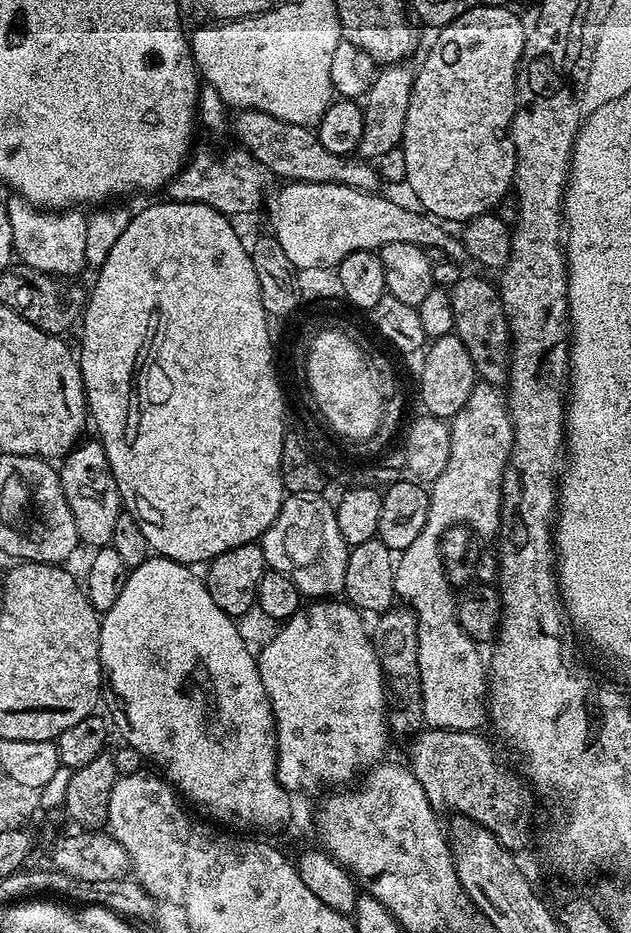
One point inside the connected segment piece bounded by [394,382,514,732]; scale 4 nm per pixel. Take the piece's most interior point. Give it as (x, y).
(454, 686)

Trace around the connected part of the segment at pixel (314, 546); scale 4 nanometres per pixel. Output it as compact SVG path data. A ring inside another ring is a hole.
M289 495L285 497L275 522L268 527L260 539L265 565L271 570L286 573L298 586L303 597L310 600L321 600L339 595L345 584L346 562L348 561L349 545L342 538L338 527L335 505L326 502L323 497L303 497Z

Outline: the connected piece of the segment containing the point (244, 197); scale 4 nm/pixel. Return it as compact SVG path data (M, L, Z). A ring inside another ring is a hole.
M246 150L239 151L228 152L225 156L215 156L212 152L200 152L196 156L195 153L166 186L167 199L177 204L205 204L229 218L261 211L266 193L273 187L274 177L258 158Z

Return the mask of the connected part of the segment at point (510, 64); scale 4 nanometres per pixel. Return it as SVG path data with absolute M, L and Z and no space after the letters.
M486 2L472 8L466 14L462 14L454 22L445 24L443 28L435 33L436 41L424 60L424 65L415 73L415 80L410 94L409 110L406 112L405 132L402 147L406 160L406 187L416 195L415 203L427 215L441 221L460 220L467 222L476 216L491 213L499 205L503 196L513 191L516 178L516 147L512 141L512 119L516 116L518 107L518 73L524 59L524 41L526 39L526 24L512 13L511 7L499 8L490 6Z

